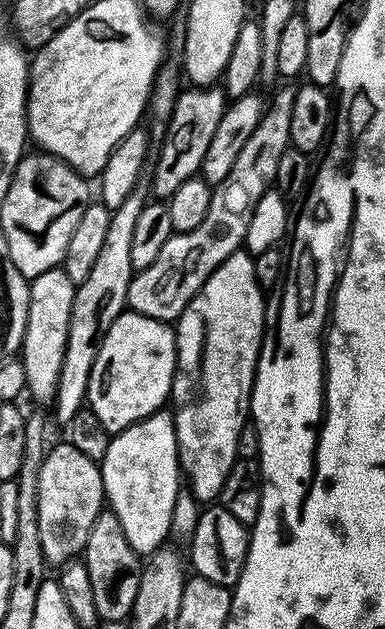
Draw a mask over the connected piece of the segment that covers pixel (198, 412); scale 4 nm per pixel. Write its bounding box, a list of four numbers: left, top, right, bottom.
[171,250,267,502]

